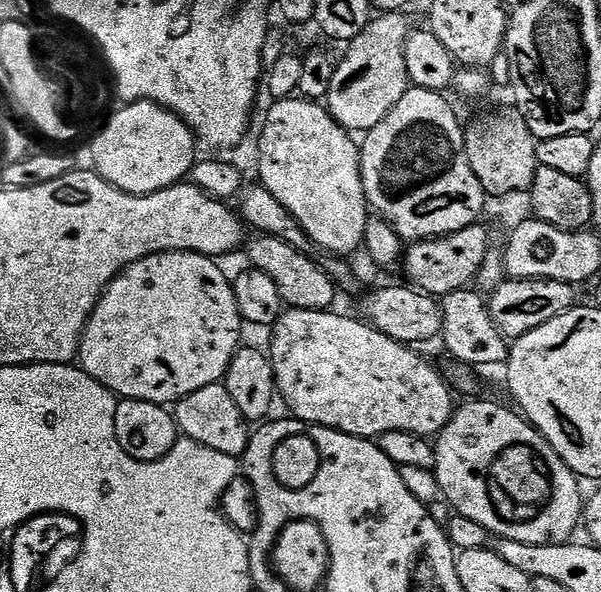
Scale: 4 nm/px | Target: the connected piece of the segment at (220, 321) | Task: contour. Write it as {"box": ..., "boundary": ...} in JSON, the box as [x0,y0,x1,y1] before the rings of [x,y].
{"box":[77,251,244,405],"boundary":[[[165,251],[159,255],[149,255],[136,261],[132,266],[125,267],[102,292],[96,309],[91,313],[89,321],[86,322],[82,343],[78,346],[77,362],[82,370],[88,372],[96,381],[100,381],[100,385],[108,388],[113,395],[118,396],[119,400],[135,399],[163,405],[176,404],[184,397],[188,397],[188,393],[196,393],[196,389],[204,389],[204,385],[223,382],[228,365],[243,342],[244,324],[240,309],[236,305],[234,284],[229,278],[226,280],[225,273],[214,263],[217,262],[211,256],[197,255],[195,251]]]}

